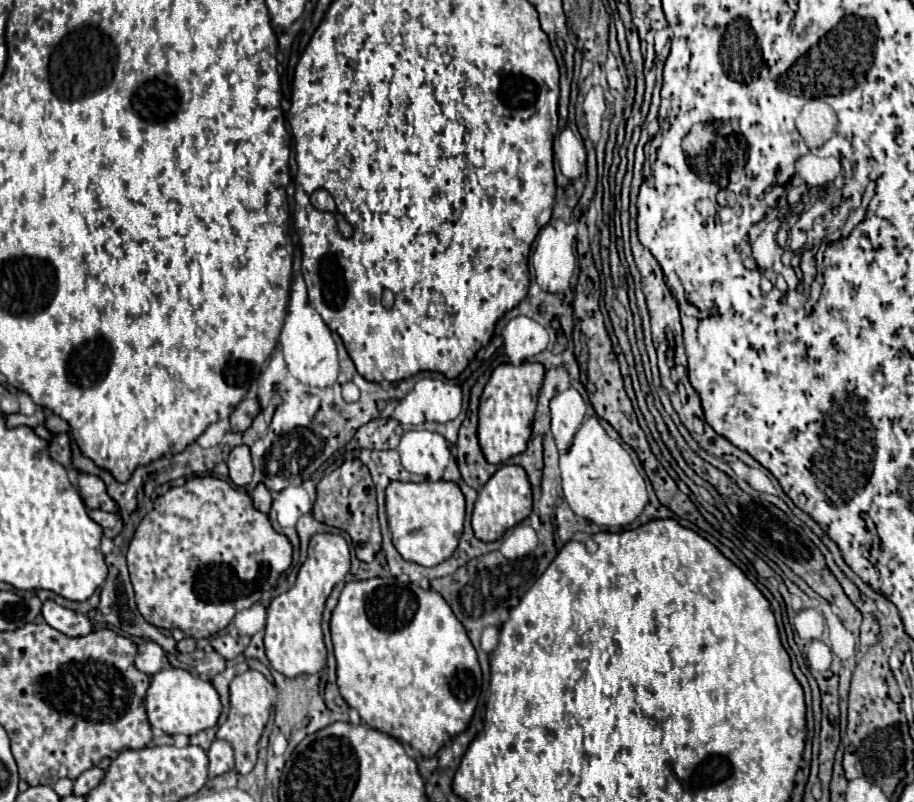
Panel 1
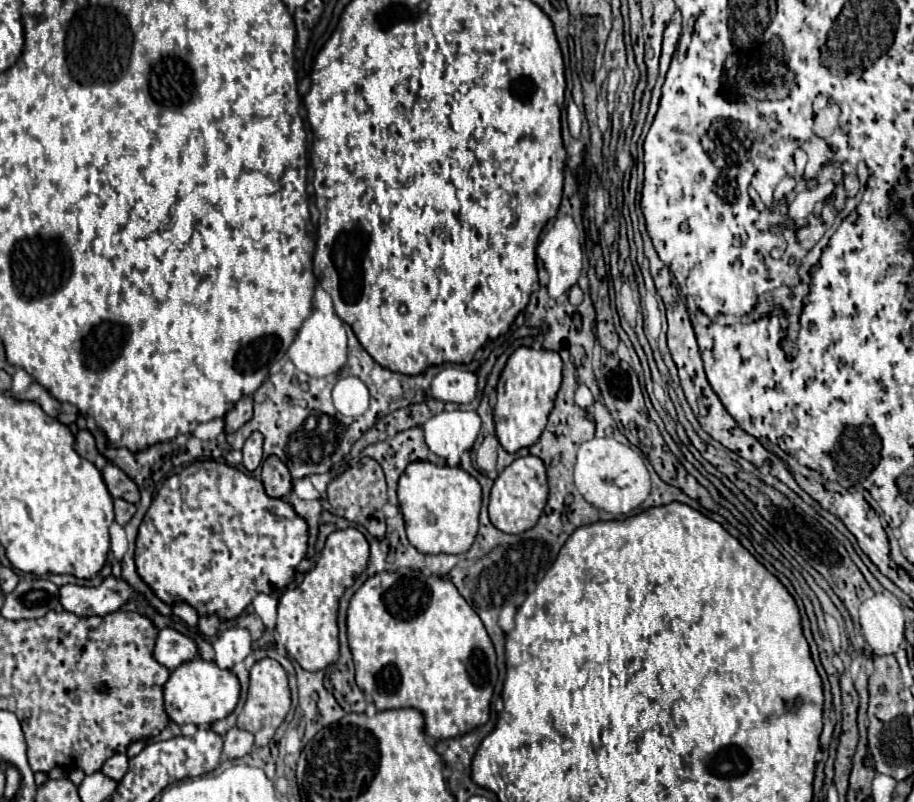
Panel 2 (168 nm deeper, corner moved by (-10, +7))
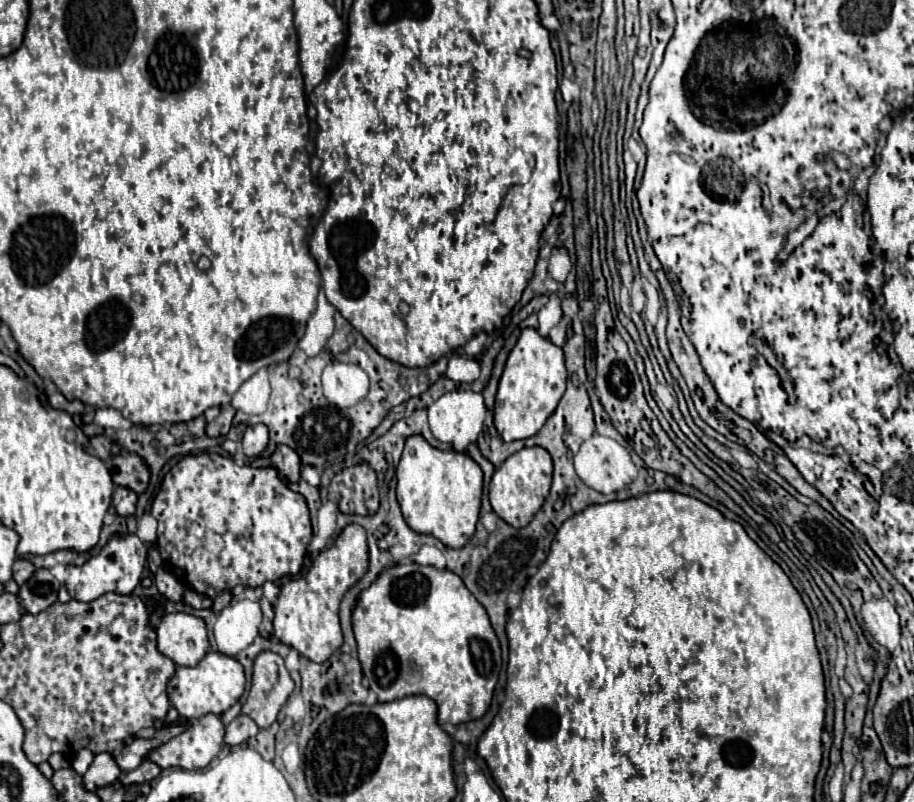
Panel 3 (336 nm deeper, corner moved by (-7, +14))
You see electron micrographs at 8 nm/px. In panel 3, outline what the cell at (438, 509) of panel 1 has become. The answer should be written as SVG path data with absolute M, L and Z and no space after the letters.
M411 436L405 442L397 466L397 502L411 530L431 534L449 548L463 548L475 534L481 494L483 472L467 454L431 448L423 436Z

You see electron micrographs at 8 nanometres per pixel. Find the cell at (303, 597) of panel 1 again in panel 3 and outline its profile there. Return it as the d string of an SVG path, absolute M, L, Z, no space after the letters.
M347 524L335 538L333 546L321 550L313 560L305 582L287 582L281 586L281 594L273 606L275 610L275 636L295 648L301 656L313 662L325 662L341 644L343 634L339 626L339 602L343 594L367 572L369 554L365 554L367 536L359 524Z

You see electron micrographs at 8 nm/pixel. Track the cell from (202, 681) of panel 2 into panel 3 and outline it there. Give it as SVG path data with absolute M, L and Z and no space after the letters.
M207 652L197 666L177 666L173 678L167 684L169 704L183 716L183 718L201 718L205 714L223 714L229 710L243 694L245 688L245 674L243 666L225 654Z

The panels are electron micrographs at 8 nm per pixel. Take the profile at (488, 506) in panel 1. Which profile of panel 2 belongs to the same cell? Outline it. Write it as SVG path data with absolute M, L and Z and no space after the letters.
M528 455L516 459L512 465L508 465L498 479L494 481L488 513L494 527L498 527L504 533L524 533L532 529L538 521L538 517L544 511L544 505L548 501L548 479L546 479L546 467L540 457Z

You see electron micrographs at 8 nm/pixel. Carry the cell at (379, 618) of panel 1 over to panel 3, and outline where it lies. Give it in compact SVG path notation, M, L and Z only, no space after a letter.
M415 562L391 566L391 570L379 574L379 578L357 596L351 622L363 676L369 680L369 688L377 694L379 702L391 702L411 694L429 696L437 704L437 722L441 726L477 720L487 712L501 670L501 648L487 612L457 574Z

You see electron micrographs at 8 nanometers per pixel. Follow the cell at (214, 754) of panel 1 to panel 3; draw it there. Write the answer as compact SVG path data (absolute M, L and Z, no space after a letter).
M237 716L227 728L225 728L225 744L229 746L241 746L245 740L253 738L259 732L257 724L249 716Z

